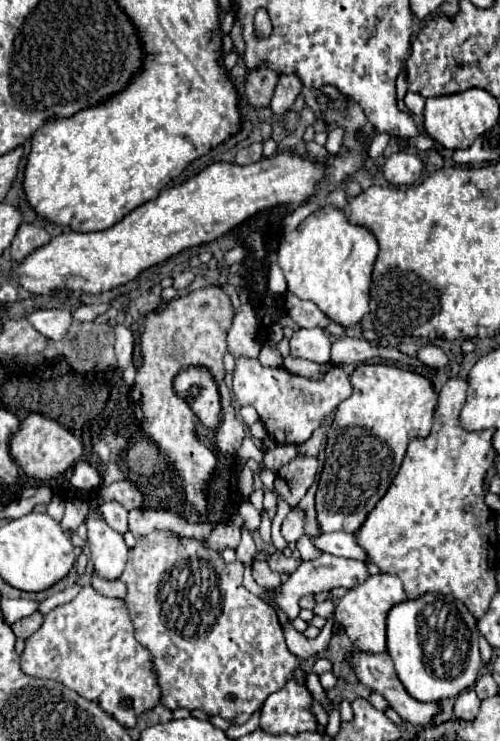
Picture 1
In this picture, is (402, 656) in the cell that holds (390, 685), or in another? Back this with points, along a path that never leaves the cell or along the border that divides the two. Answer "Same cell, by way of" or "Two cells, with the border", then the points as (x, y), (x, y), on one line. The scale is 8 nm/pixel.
Two cells, with the border (386, 652), (391, 656), (394, 670), (397, 672), (399, 681), (407, 690), (407, 693), (417, 699), (417, 701), (437, 703)

